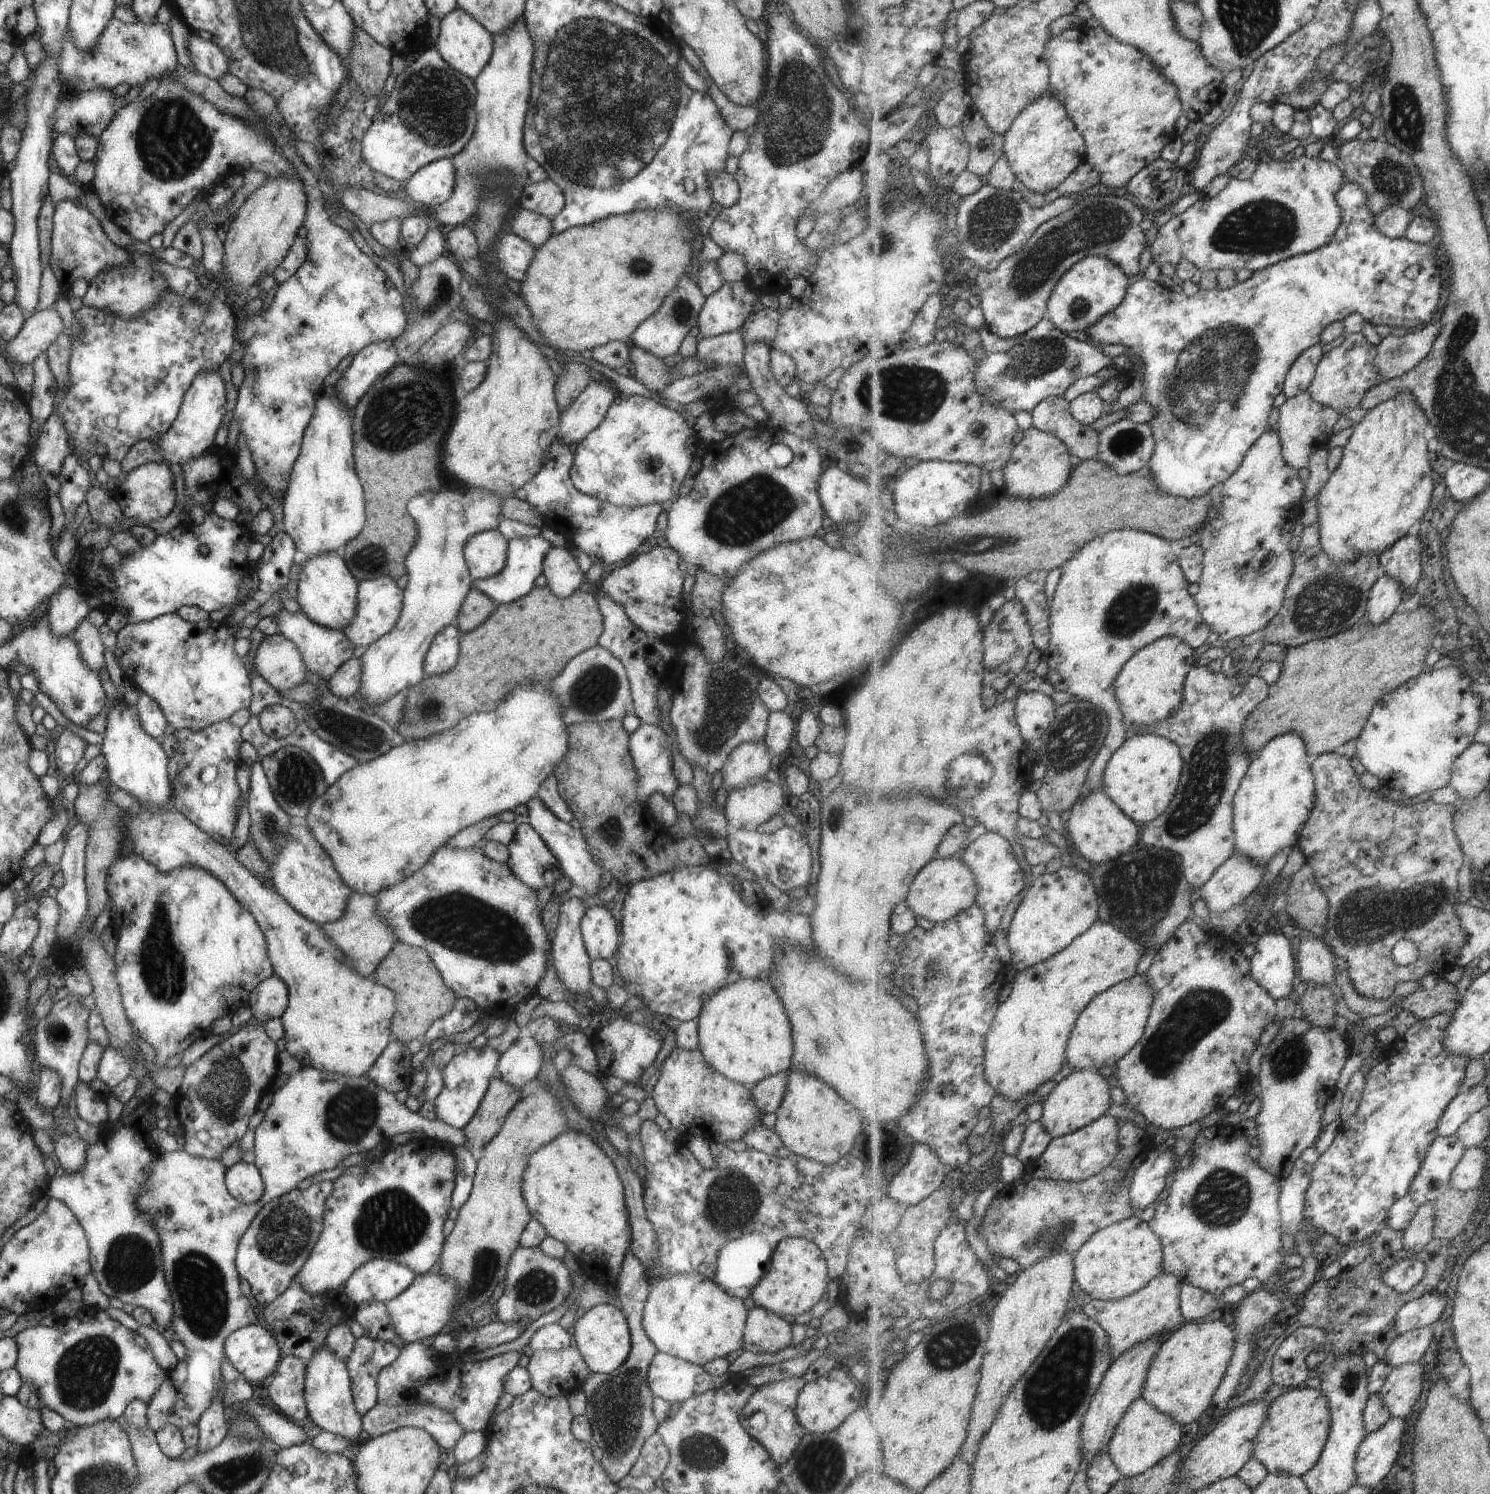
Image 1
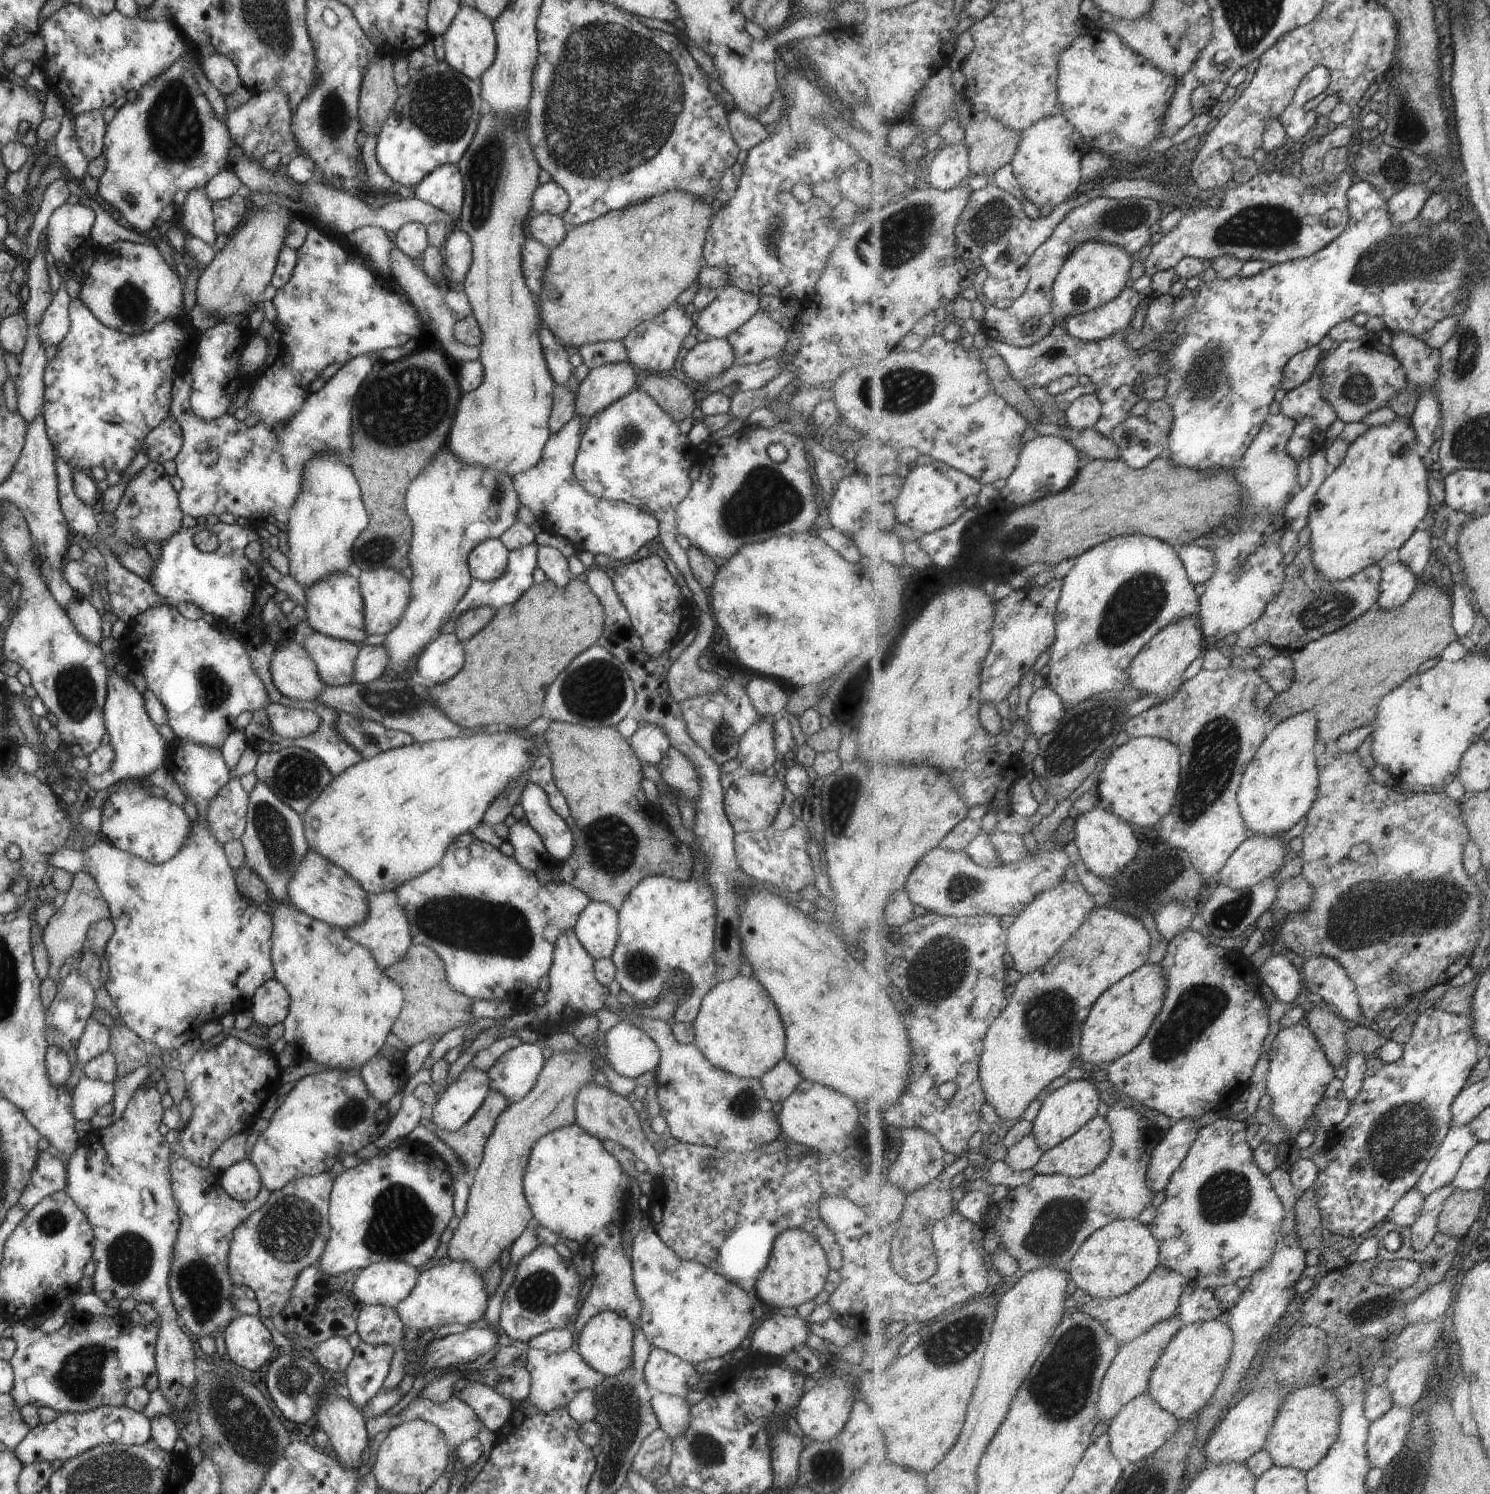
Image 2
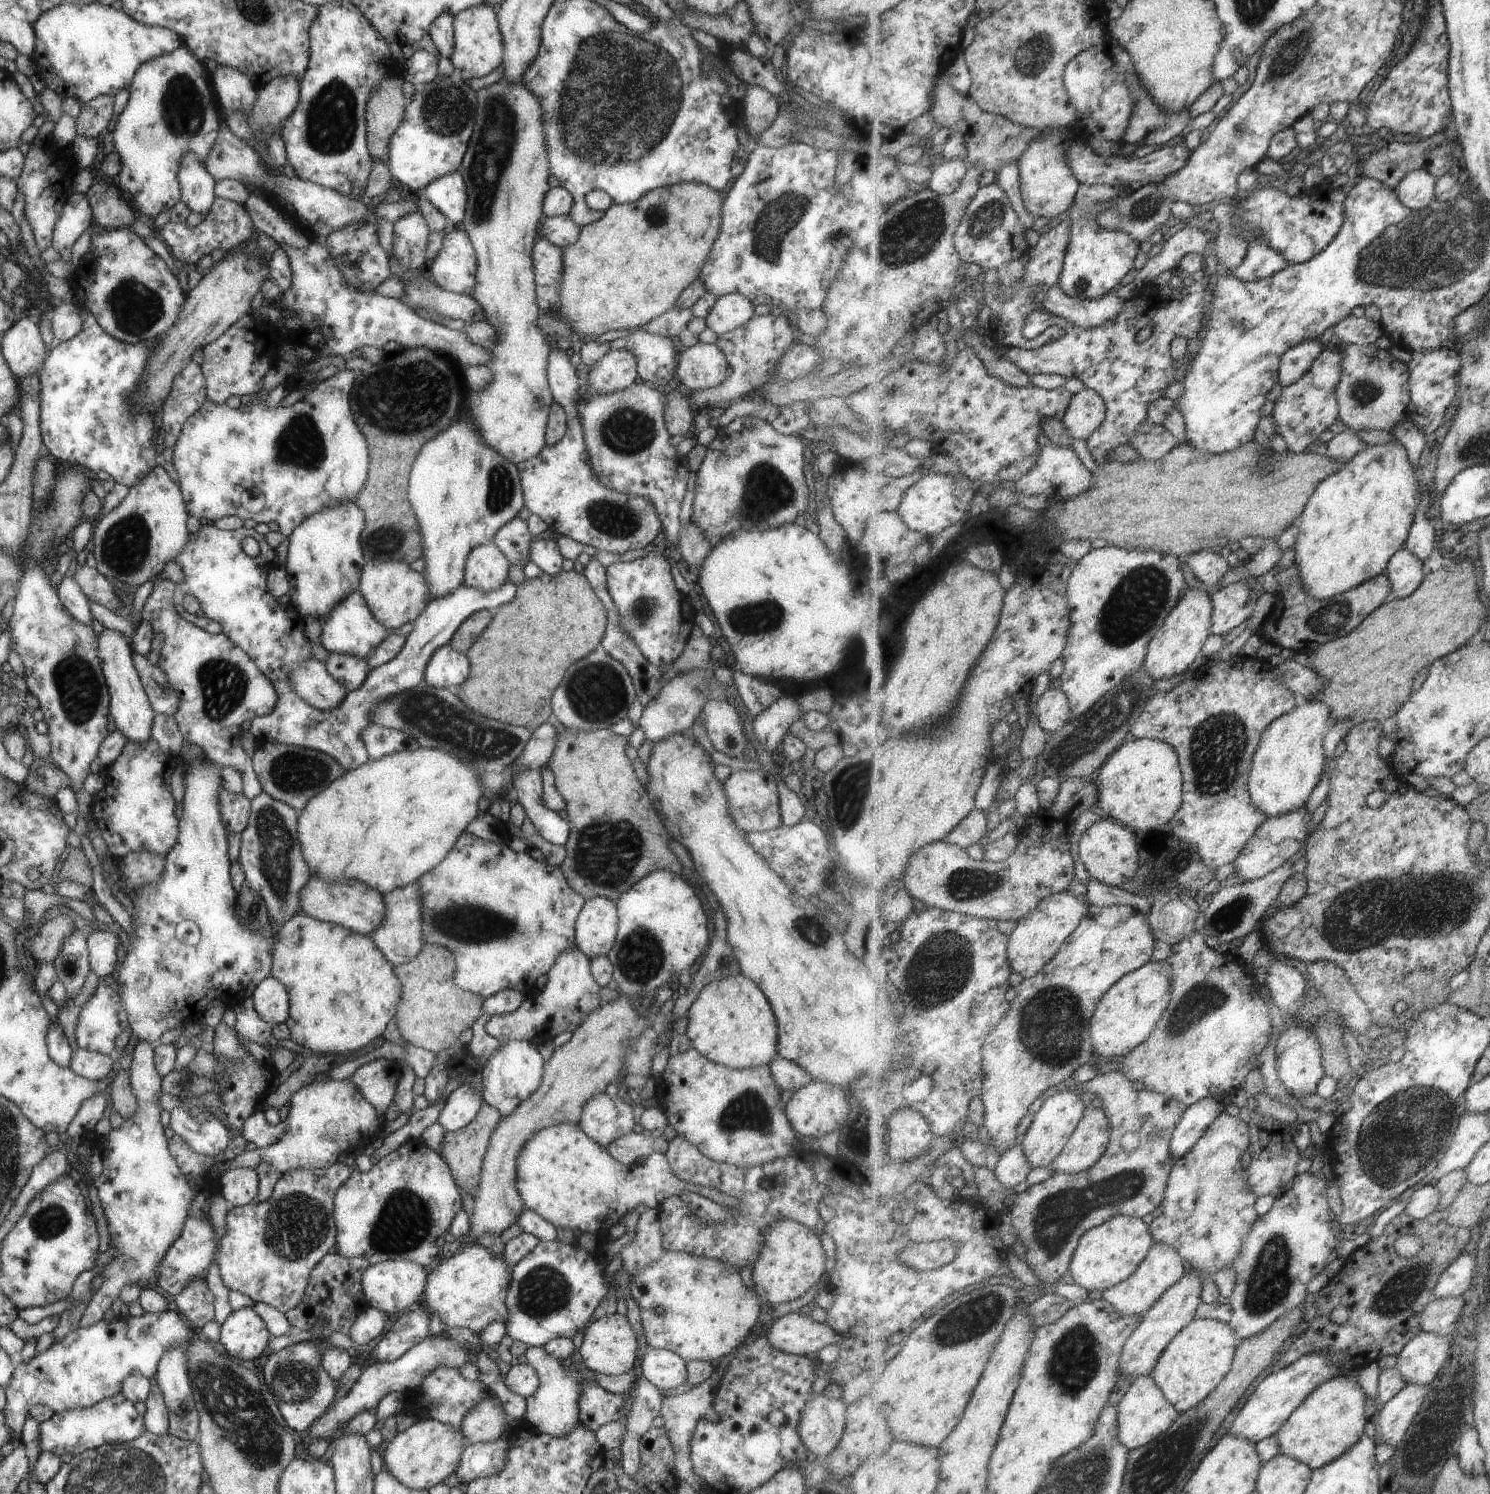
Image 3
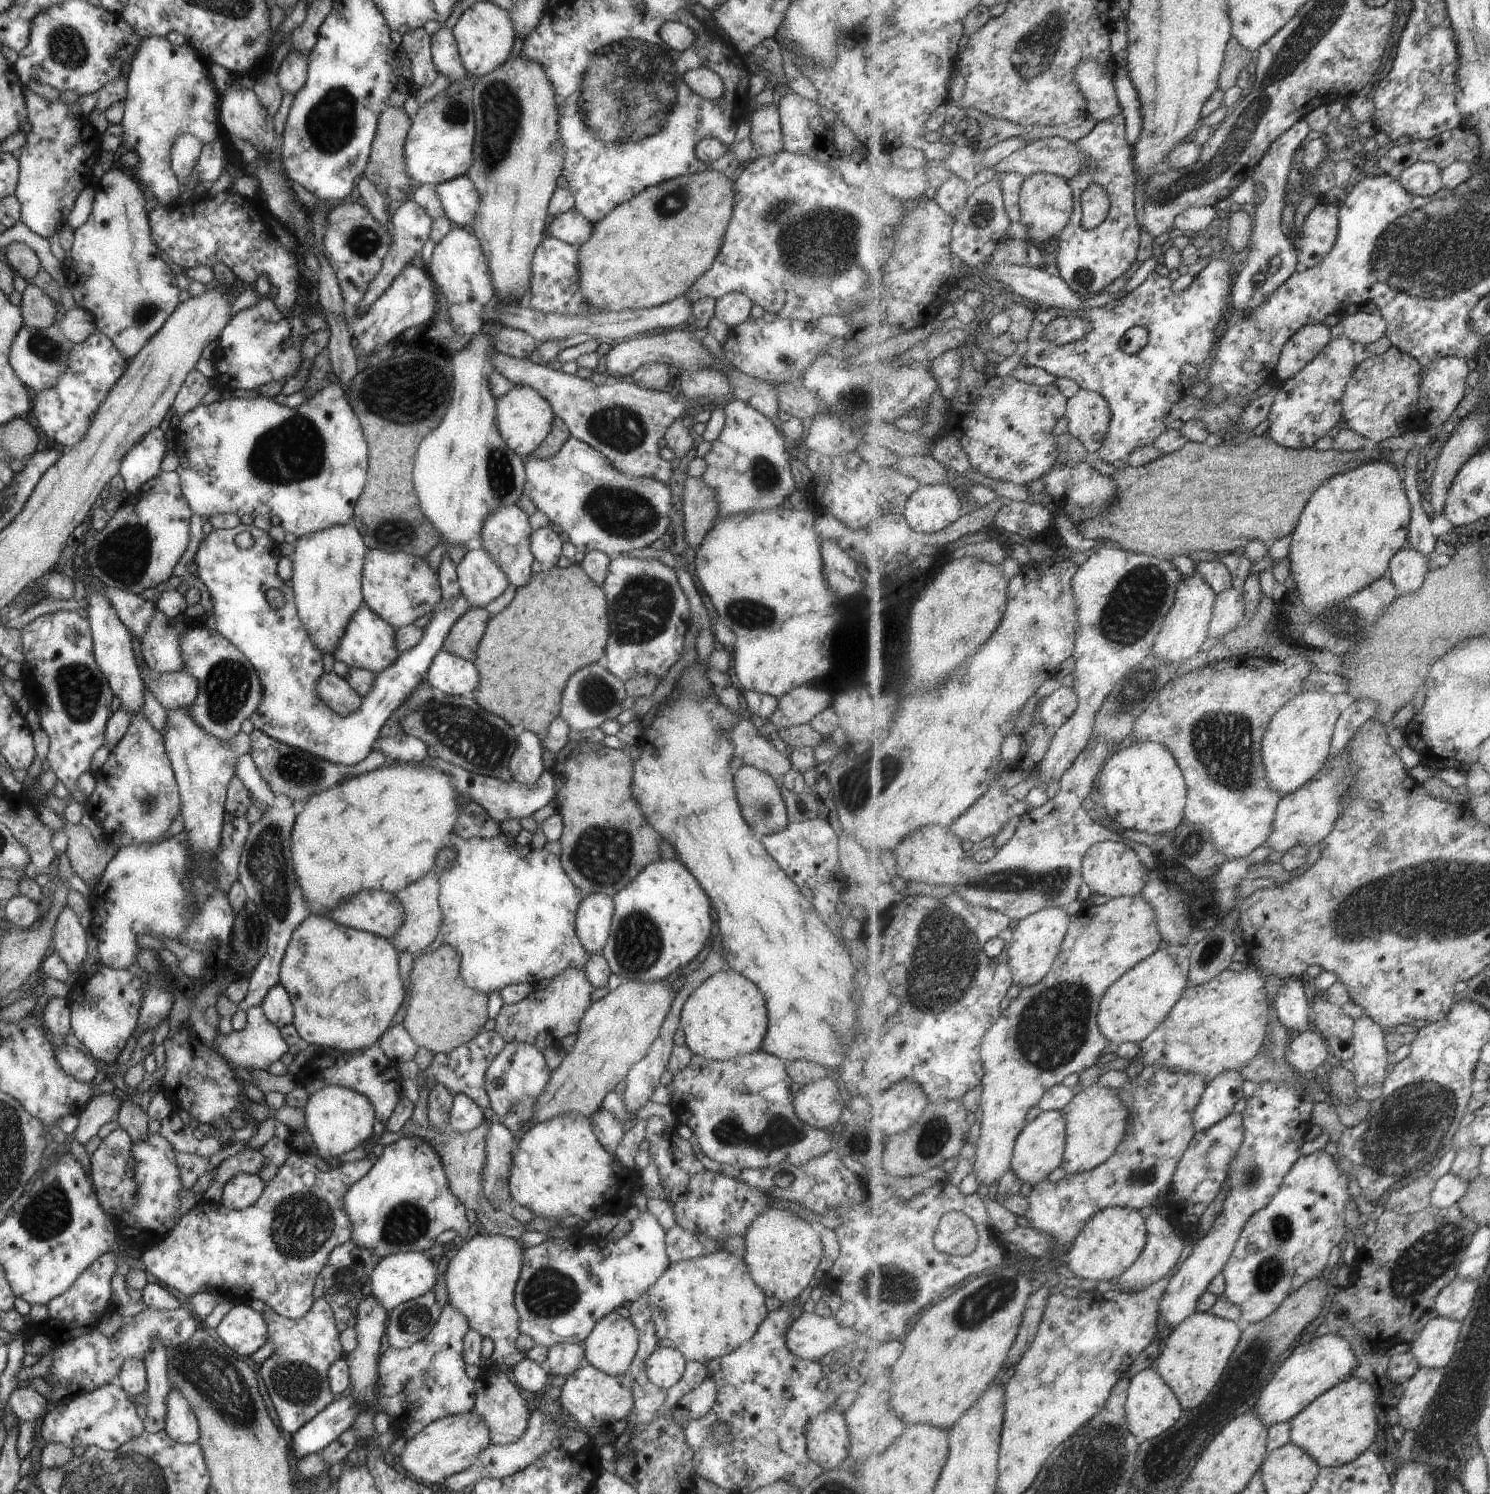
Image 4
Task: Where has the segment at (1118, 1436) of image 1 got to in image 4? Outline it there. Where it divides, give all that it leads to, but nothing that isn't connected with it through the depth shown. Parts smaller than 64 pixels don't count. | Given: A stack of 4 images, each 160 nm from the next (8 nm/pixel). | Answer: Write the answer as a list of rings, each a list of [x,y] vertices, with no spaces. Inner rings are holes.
[[[1155,1365],[1138,1372],[1131,1379],[1125,1410],[1129,1428],[1140,1442],[1160,1437],[1161,1434],[1173,1428],[1185,1412],[1181,1403],[1177,1400],[1177,1395],[1161,1378]]]

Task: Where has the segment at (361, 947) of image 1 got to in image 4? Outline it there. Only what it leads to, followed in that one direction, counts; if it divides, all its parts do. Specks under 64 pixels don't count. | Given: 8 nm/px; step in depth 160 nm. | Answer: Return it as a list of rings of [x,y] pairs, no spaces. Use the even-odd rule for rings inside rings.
[[[431,870],[425,876],[422,876],[421,879],[404,886],[393,894],[399,900],[401,908],[403,908],[403,922],[397,928],[397,932],[389,938],[389,944],[393,946],[393,950],[397,954],[399,952],[407,952],[412,957],[415,957],[418,952],[425,950],[435,938],[441,922],[441,910],[437,903],[438,890],[437,874]]]

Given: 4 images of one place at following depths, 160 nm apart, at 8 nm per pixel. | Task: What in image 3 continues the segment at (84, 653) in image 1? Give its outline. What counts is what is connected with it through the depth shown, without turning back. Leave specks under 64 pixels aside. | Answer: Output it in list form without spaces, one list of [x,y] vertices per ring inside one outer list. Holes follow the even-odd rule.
[[[67,573],[58,588],[56,589],[61,605],[77,620],[79,624],[85,624],[85,626],[91,626],[93,620],[93,614],[91,614],[91,603],[83,595],[79,586],[73,582],[69,573]]]

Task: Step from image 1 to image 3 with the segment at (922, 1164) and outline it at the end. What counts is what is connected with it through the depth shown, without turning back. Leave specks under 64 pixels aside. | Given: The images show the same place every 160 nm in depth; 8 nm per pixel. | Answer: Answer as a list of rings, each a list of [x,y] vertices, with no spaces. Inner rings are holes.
[[[903,1108],[886,1122],[890,1127],[888,1152],[895,1162],[919,1158],[931,1148],[935,1135],[921,1112]]]

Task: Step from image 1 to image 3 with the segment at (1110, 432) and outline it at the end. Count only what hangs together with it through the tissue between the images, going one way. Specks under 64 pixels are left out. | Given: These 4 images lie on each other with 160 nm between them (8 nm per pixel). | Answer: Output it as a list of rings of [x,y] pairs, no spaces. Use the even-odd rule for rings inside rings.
[[[1151,420],[1137,430],[1131,446],[1141,454],[1141,459],[1157,461],[1170,454],[1179,441],[1163,425],[1153,424]]]

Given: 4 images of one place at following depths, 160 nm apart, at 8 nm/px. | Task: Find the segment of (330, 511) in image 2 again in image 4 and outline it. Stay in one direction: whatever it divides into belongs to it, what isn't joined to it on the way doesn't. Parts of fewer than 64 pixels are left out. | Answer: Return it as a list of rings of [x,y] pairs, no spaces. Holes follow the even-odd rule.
[[[351,523],[330,526],[297,537],[290,555],[293,570],[291,590],[297,617],[309,640],[320,652],[330,655],[337,648],[349,618],[362,604],[361,572],[366,547]]]

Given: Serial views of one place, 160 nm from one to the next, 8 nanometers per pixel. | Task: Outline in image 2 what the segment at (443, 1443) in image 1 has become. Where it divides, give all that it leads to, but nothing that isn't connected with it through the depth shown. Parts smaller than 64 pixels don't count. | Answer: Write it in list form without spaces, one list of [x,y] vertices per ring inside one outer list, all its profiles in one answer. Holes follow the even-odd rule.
[[[451,1395],[450,1398],[443,1403],[433,1402],[416,1396],[407,1404],[407,1406],[405,1406],[405,1408],[403,1408],[403,1410],[397,1412],[397,1414],[389,1416],[384,1413],[364,1420],[366,1434],[370,1439],[372,1439],[379,1432],[411,1420],[423,1420],[423,1422],[429,1422],[429,1424],[437,1426],[437,1428],[443,1432],[445,1442],[447,1442],[447,1448],[451,1451],[455,1450],[455,1448],[465,1442],[465,1440],[474,1438],[475,1434],[479,1432],[479,1428],[483,1426],[483,1424],[481,1424],[481,1420],[479,1420],[479,1418],[475,1415],[475,1412],[473,1412],[473,1410],[467,1406],[465,1402],[461,1402],[461,1400],[458,1400],[455,1396]]]

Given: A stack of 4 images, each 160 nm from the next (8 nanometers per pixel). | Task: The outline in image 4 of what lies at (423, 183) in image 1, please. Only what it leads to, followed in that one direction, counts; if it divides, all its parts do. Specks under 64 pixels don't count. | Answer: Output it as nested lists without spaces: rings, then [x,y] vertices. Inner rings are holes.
[[[465,175],[434,185],[437,200],[450,222],[457,226],[469,226],[477,210],[480,196]]]

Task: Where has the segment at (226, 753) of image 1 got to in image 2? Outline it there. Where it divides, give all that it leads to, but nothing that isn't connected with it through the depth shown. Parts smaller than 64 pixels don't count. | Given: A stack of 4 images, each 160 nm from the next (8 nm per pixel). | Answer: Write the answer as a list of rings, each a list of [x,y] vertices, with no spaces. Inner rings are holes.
[[[174,738],[170,742],[169,756],[163,762],[167,772],[173,777],[181,791],[189,793],[198,816],[207,814],[207,806],[211,798],[219,792],[219,788],[228,782],[229,770],[222,760],[220,748],[205,747]]]

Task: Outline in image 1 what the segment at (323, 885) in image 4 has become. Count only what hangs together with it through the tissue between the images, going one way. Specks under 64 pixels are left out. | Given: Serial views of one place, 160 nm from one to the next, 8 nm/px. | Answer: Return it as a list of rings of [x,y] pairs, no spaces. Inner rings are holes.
[[[549,682],[549,690],[539,690],[537,686],[533,686],[533,688],[515,688],[493,712],[487,712],[487,714],[471,714],[471,716],[467,716],[467,718],[463,718],[459,724],[455,724],[452,728],[446,729],[445,731],[437,734],[433,734],[424,739],[408,739],[405,740],[400,746],[389,748],[384,754],[381,754],[378,758],[375,758],[369,762],[358,763],[354,768],[347,770],[344,774],[341,774],[333,784],[326,788],[325,792],[321,794],[318,798],[313,800],[313,803],[309,806],[307,815],[305,816],[306,828],[309,830],[313,839],[318,843],[318,846],[322,847],[322,850],[330,857],[331,863],[335,868],[338,877],[341,878],[341,881],[353,892],[373,895],[379,893],[382,889],[394,886],[399,882],[402,882],[406,877],[413,875],[417,870],[421,869],[421,866],[424,866],[429,858],[440,848],[443,847],[449,838],[452,838],[457,832],[460,832],[462,829],[465,829],[467,826],[482,820],[483,818],[491,817],[492,815],[498,816],[500,813],[504,811],[512,811],[515,806],[520,804],[526,804],[529,798],[533,798],[537,792],[537,788],[539,788],[539,784],[549,776],[555,770],[555,766],[557,766],[557,762],[565,756],[565,752],[567,752],[567,746],[569,746],[569,742],[567,741],[567,725],[563,722],[563,718],[560,716],[560,712],[562,711],[559,702],[550,694],[550,686],[552,682]]]

